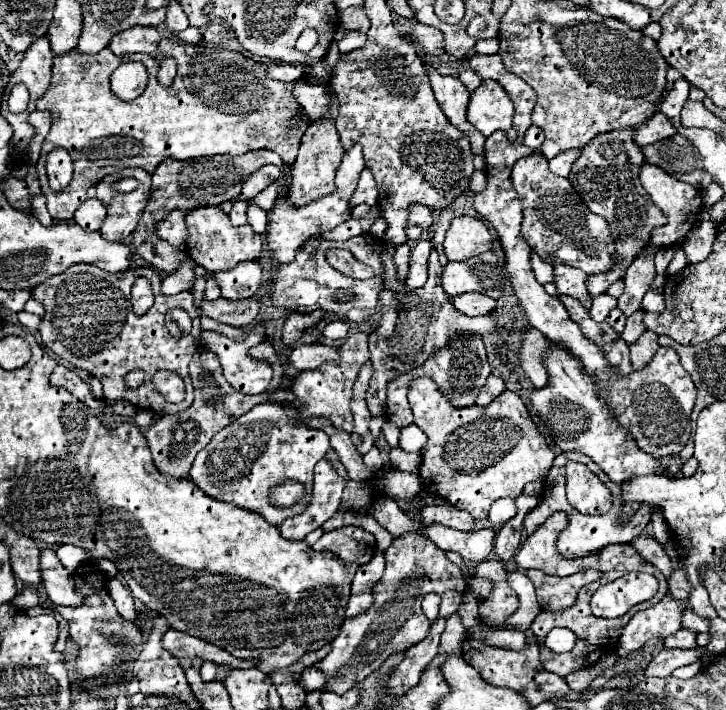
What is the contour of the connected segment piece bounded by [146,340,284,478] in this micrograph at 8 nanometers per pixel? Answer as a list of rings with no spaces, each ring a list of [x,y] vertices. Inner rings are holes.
[[[268,340],[252,347],[249,354],[255,360],[264,360],[274,366],[274,386],[270,386],[270,390],[266,394],[242,396],[240,392],[232,390],[232,386],[226,382],[226,378],[222,374],[222,366],[220,366],[216,354],[212,354],[212,350],[208,350],[204,346],[196,348],[196,352],[192,354],[192,360],[190,360],[190,378],[194,380],[192,406],[182,410],[180,414],[158,418],[146,432],[146,440],[148,440],[148,446],[152,450],[152,460],[160,472],[166,472],[166,474],[176,476],[176,478],[188,476],[188,470],[192,466],[194,456],[212,440],[212,436],[218,430],[222,430],[224,426],[228,426],[230,422],[234,422],[236,418],[246,414],[252,406],[262,404],[262,402],[270,402],[272,394],[280,388],[280,382],[284,378],[282,362],[278,360],[278,354],[276,354],[272,342],[268,342]]]

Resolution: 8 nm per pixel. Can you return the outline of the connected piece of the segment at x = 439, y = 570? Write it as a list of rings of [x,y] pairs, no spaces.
[[[408,532],[394,538],[392,546],[384,552],[386,568],[372,588],[374,604],[356,618],[346,618],[340,634],[332,640],[332,652],[316,664],[326,674],[328,688],[332,692],[346,692],[354,682],[364,680],[370,672],[380,668],[380,664],[394,652],[408,650],[412,644],[428,636],[430,624],[422,614],[420,602],[426,594],[436,592],[444,604],[444,618],[454,614],[462,602],[466,580],[460,568],[450,562],[438,546],[432,546],[428,538],[420,532]]]

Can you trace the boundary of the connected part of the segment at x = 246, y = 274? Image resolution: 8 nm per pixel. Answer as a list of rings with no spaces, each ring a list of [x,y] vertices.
[[[256,260],[240,262],[240,266],[234,266],[226,272],[204,272],[204,280],[208,278],[216,280],[222,290],[222,296],[228,300],[252,298],[262,282],[262,266]]]

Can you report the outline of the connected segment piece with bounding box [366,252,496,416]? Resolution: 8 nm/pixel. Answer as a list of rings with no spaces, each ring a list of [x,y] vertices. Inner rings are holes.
[[[432,252],[428,258],[428,282],[418,288],[418,290],[410,290],[406,294],[406,298],[400,302],[400,312],[398,312],[398,322],[396,322],[396,330],[390,338],[382,340],[376,334],[370,334],[370,354],[372,354],[372,380],[370,380],[370,388],[366,394],[366,402],[368,408],[372,412],[372,416],[384,416],[384,398],[386,398],[386,386],[392,378],[398,378],[400,374],[420,368],[428,358],[432,358],[432,354],[438,354],[440,350],[444,350],[446,344],[452,342],[454,336],[470,332],[470,334],[478,334],[478,336],[488,336],[492,332],[496,332],[496,314],[482,314],[480,318],[468,318],[466,314],[460,314],[454,306],[452,300],[448,298],[448,294],[444,294],[444,288],[440,286],[440,274],[442,274],[442,266],[438,262],[438,254]]]

